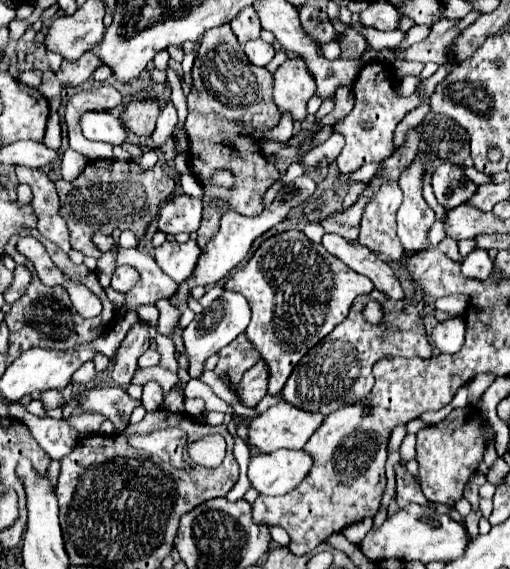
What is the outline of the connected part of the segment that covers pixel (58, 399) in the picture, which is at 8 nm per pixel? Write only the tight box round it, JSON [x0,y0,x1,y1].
[40,390,66,410]

